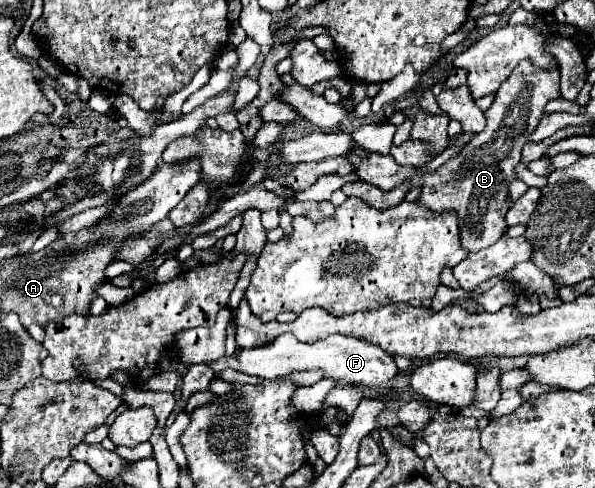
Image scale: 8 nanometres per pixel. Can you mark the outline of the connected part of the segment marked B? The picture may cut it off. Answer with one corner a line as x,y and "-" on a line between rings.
554,58
554,66
550,70
538,70
530,66
530,62
520,62
518,70
510,74
510,78
498,88
492,106
484,112
486,128
472,138
472,142
456,156
450,158
436,172
422,174
414,166
400,166
394,162
390,154
370,152
362,146
354,150
354,154
344,154
344,158
352,164
358,178
380,190
390,190
410,180
412,186
422,186
418,202
428,206
437,214
448,211
458,212
460,218
460,234
462,246
468,252
476,252
494,244
506,232
504,216
508,212
508,186
516,180
514,168
520,162
522,148
528,142
530,134
536,130
540,118
544,116
544,106
550,100
560,98
560,70
558,60

